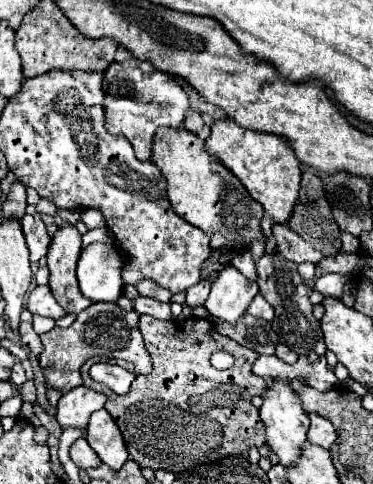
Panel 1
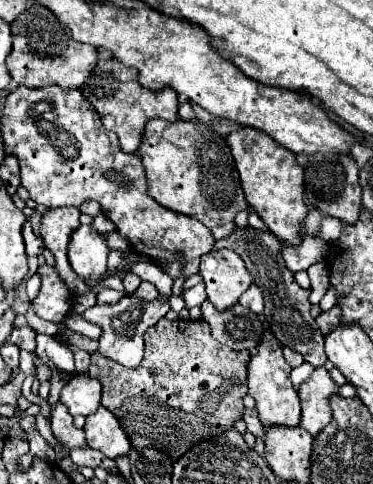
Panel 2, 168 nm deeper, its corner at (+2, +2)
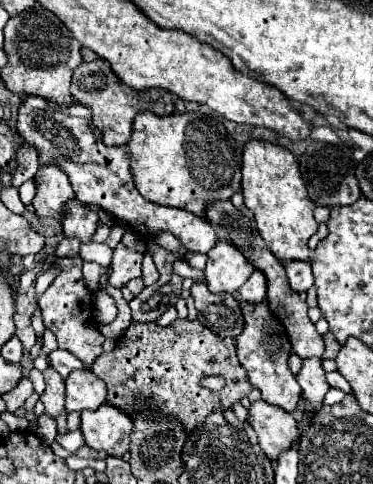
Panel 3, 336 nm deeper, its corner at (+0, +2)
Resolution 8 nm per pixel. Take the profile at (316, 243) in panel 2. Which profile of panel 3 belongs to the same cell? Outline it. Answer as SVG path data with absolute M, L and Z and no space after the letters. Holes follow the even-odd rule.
M291 261L289 265L285 265L287 269L287 277L289 277L289 287L295 293L303 293L313 285L313 273L309 269L307 261Z

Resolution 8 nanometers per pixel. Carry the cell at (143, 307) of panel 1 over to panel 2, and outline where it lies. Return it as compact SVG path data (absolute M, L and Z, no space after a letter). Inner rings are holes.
M143 281L133 295L135 295L135 297L141 297L141 299L145 299L145 301L155 301L155 299L159 297L155 285L151 285L151 283L147 283L147 281Z

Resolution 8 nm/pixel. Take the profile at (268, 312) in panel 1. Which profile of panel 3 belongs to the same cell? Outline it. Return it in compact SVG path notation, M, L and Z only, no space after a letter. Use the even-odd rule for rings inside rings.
M253 269L251 277L243 283L243 287L239 289L239 299L241 301L263 301L265 299L265 291L267 291L267 279L259 269Z

